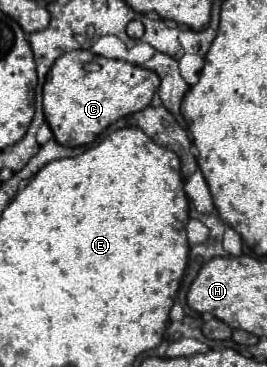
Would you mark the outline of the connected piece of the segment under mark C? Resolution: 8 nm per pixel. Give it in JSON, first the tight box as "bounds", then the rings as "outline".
{"bounds":[44,50,160,146],"outline":[[[90,50],[62,54],[44,84],[44,116],[56,140],[64,146],[92,144],[120,116],[128,116],[150,104],[160,86],[158,74],[126,60],[110,60]]]}

